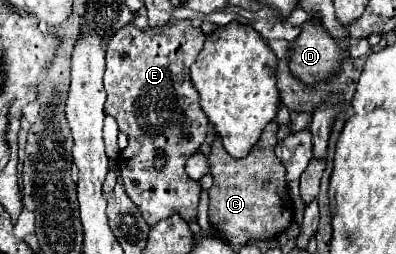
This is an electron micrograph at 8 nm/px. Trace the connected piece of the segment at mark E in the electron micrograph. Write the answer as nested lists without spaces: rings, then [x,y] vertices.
[[[190,20],[170,22],[162,28],[146,28],[140,30],[134,24],[124,26],[116,32],[106,48],[106,72],[104,72],[104,86],[106,86],[106,104],[104,112],[114,116],[118,122],[120,132],[128,134],[128,148],[120,154],[118,166],[120,176],[124,182],[124,190],[128,198],[140,208],[144,220],[154,226],[156,222],[170,218],[172,214],[180,214],[186,222],[196,220],[198,202],[200,202],[200,184],[190,180],[184,172],[186,160],[198,152],[204,144],[208,118],[198,104],[198,92],[190,82],[190,66],[196,60],[198,52],[206,34],[192,26]]]

